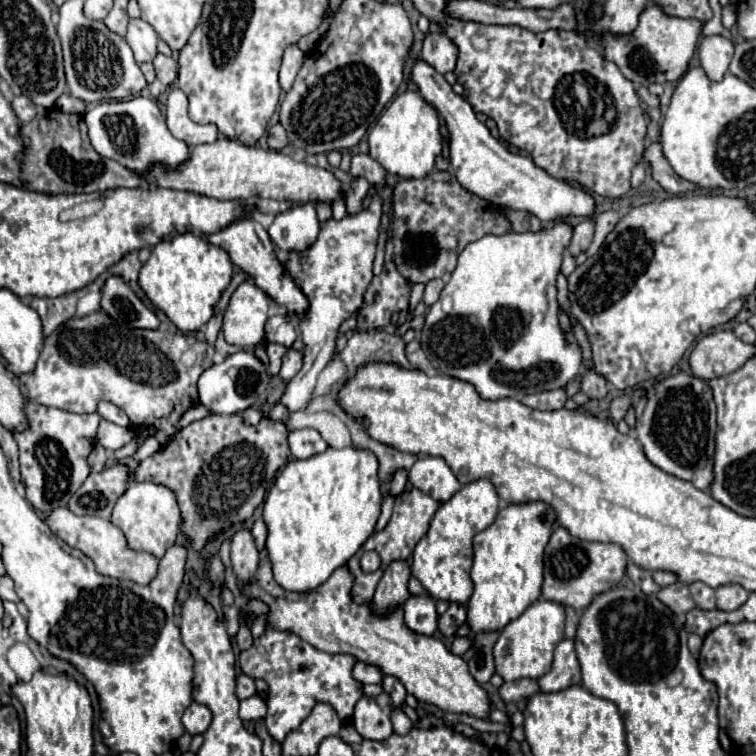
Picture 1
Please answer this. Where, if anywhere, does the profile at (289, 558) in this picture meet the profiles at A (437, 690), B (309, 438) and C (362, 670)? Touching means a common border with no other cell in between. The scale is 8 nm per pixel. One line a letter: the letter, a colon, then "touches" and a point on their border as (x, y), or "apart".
A: touches (296, 591)
B: touches (310, 456)
C: apart

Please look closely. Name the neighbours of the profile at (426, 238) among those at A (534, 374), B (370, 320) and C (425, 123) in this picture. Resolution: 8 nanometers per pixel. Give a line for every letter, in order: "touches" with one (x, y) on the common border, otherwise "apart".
A: touches (473, 241)
B: touches (401, 273)
C: touches (418, 178)

